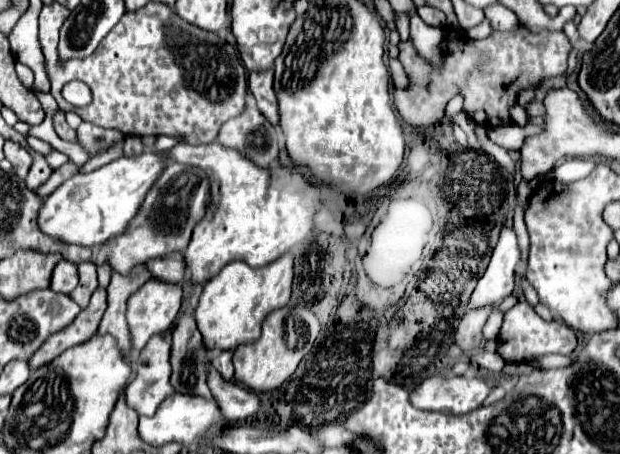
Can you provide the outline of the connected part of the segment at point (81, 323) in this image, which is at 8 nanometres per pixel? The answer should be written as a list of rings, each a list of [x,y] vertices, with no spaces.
[[[99,286],[91,296],[89,306],[83,308],[67,328],[49,336],[49,340],[45,340],[45,344],[41,344],[41,348],[31,356],[29,360],[31,370],[43,364],[49,364],[49,360],[53,360],[53,356],[59,356],[65,348],[71,348],[89,340],[89,336],[97,332],[105,308],[107,308],[107,290]]]

